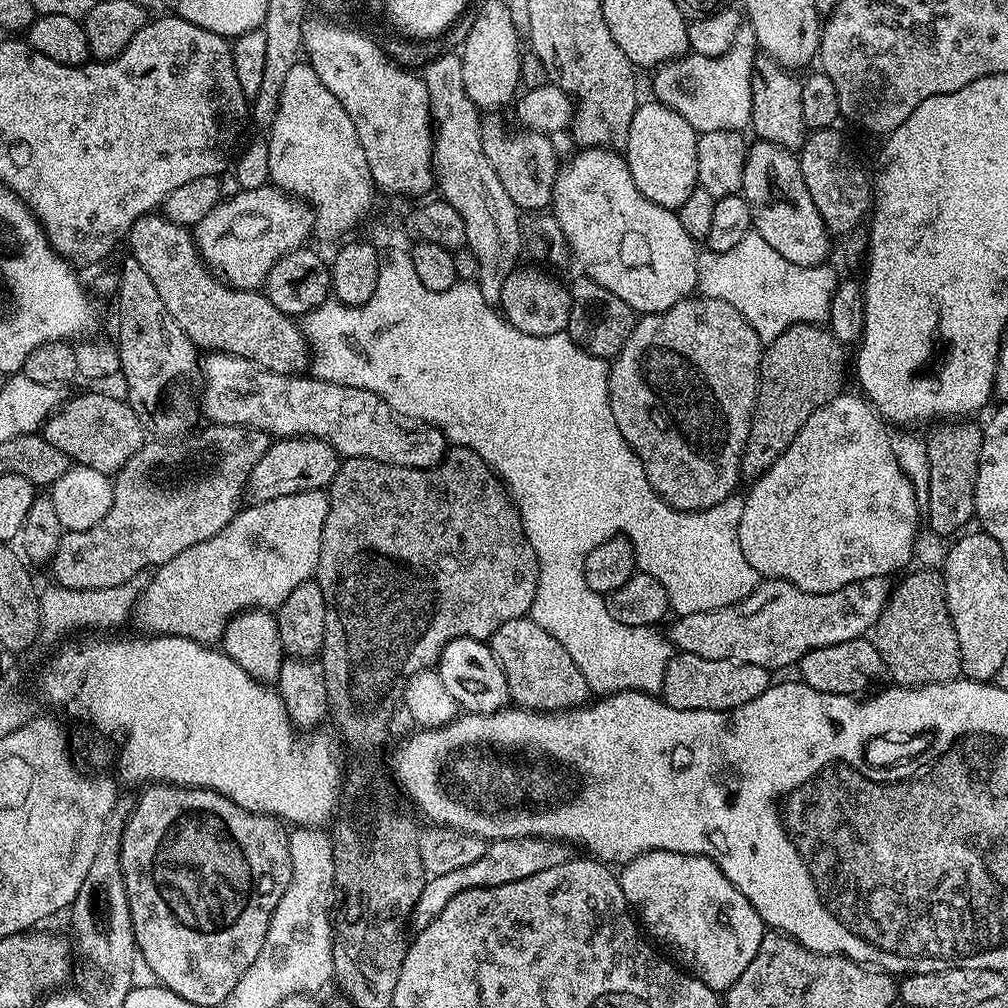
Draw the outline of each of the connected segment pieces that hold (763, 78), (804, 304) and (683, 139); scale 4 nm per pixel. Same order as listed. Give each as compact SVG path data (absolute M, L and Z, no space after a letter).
M757 55L752 67L752 123L750 128L751 131L757 132L755 135L759 139L789 150L799 150L805 142L806 125L802 118L801 77L795 71L784 68L773 56Z
M755 230L748 232L733 250L701 251L696 265L697 291L734 306L750 322L754 334L758 334L764 346L795 324L823 325L830 314L830 302L838 283L838 275L831 263L798 266L794 262L786 262L786 258L782 258L782 254L778 254L778 250L774 250L774 246L770 246L770 242Z
M659 102L641 103L630 122L630 134L624 143L622 155L634 178L634 186L663 208L679 210L682 202L698 187L698 150L695 128L680 114Z

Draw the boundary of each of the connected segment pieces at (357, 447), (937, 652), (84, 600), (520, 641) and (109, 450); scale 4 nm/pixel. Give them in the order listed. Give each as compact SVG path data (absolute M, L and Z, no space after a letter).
M208 352L205 357L205 360L204 357L202 360L202 412L203 415L205 412L209 416L212 424L247 424L257 428L259 432L267 432L272 438L313 436L334 446L334 450L340 453L341 457L374 458L378 462L403 468L433 468L444 459L450 447L444 433L438 428L420 426L417 427L417 432L399 432L392 425L393 417L388 405L370 390L318 380L308 374L283 376L246 358L238 358L225 352Z
M924 568L921 572L909 571L904 581L893 587L888 604L882 610L874 627L874 643L882 658L886 672L893 676L895 683L909 688L921 688L924 684L945 684L947 680L961 675L958 634L950 618L950 610L944 593L944 578L939 571Z
M145 573L134 574L122 586L109 588L62 588L51 586L39 593L40 623L43 631L52 636L64 636L67 632L80 632L83 628L112 628L133 615L138 598L148 585L149 577Z
M514 618L498 626L490 638L490 647L502 666L502 674L506 674L508 695L513 705L533 712L554 712L589 703L590 691L586 678L582 678L582 670L574 666L574 658L566 654L562 642L546 634L538 622Z
M84 392L73 400L65 399L44 423L42 435L72 462L109 474L122 471L126 462L146 443L144 423L128 405L127 399L115 400L104 392Z

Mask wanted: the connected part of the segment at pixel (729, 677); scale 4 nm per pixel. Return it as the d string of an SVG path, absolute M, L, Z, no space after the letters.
M676 652L672 660L666 666L662 698L670 706L678 710L734 710L746 702L754 702L758 694L762 694L770 687L770 672L762 666L750 666L739 664L733 660L711 660L710 658L698 658L698 654L689 652Z

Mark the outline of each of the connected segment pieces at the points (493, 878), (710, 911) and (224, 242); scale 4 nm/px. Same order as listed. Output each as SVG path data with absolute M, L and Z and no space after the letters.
M527 836L521 840L491 841L485 854L478 861L471 862L468 866L463 866L448 874L438 874L425 879L422 894L412 911L411 927L419 930L430 926L430 922L434 922L434 918L438 918L438 914L442 914L446 902L450 902L450 898L458 898L458 894L462 894L466 890L506 886L506 882L518 882L522 878L530 878L530 874L538 874L550 866L565 864L570 858L568 851L570 848L567 843L543 840L541 836Z
M666 850L643 852L619 869L618 879L622 894L634 909L639 923L649 933L652 931L662 943L669 944L676 951L675 959L685 969L699 976L700 981L716 993L727 993L738 974L742 974L742 970L750 966L750 958L758 954L758 946L766 931L764 919L709 856L678 854Z
M266 183L260 189L246 189L237 191L237 196L221 199L220 203L198 222L194 229L196 249L205 264L224 281L234 288L241 288L247 292L263 289L267 282L267 275L279 259L296 248L305 247L309 243L308 235L314 232L314 212L302 200L288 195L281 188Z

